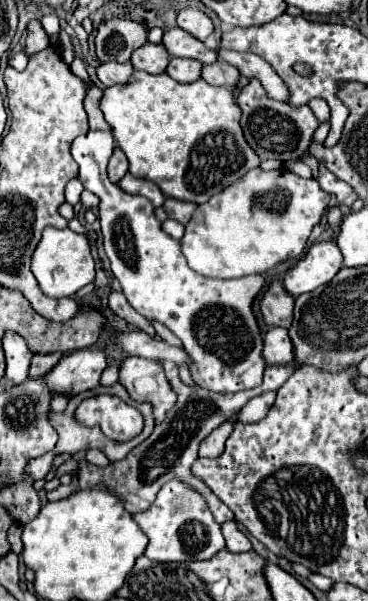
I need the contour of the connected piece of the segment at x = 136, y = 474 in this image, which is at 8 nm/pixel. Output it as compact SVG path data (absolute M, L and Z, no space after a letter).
M160 361L160 365L164 367L166 377L170 381L170 387L172 387L172 391L178 397L176 405L168 411L168 417L162 423L156 423L152 435L148 439L144 439L138 447L134 447L128 453L128 457L124 457L122 461L110 463L108 467L96 467L96 465L80 467L80 471L78 471L80 489L90 489L90 487L102 483L102 485L106 485L108 489L112 489L116 495L120 495L124 499L124 507L126 507L128 513L140 513L140 511L146 511L154 503L156 493L160 491L160 487L166 481L180 479L180 481L192 483L192 487L198 489L206 497L206 501L210 505L210 511L214 513L214 519L218 523L232 521L234 513L218 497L214 497L212 491L204 491L204 487L200 487L198 479L190 471L192 463L198 459L200 441L204 437L208 437L224 421L234 417L246 405L246 401L250 401L252 397L256 397L256 395L260 395L264 391L278 391L280 385L300 367L300 363L296 361L294 365L266 367L266 375L264 375L264 383L262 385L258 385L254 389L248 389L248 391L238 391L238 393L212 393L212 391L202 389L202 387L190 387L190 385L180 381L176 363Z

